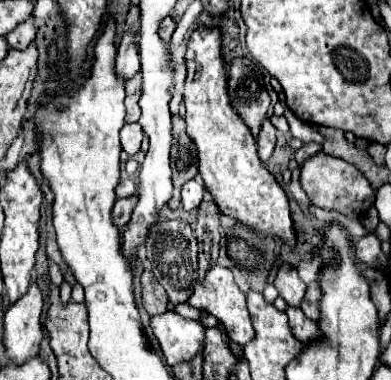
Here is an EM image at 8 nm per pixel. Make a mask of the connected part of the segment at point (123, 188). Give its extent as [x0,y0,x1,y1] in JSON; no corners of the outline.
[115,179,137,199]

